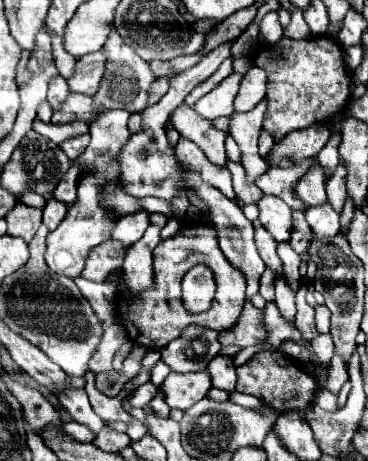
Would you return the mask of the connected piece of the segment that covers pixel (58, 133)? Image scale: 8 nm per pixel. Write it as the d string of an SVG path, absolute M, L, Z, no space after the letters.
M33 121L33 129L35 129L39 135L43 135L43 137L47 137L47 139L51 139L51 141L55 141L55 143L59 145L59 143L63 143L63 141L69 139L69 137L87 133L87 123L75 121L75 125L61 125L61 127L59 127L59 125L53 125L53 123L45 125L45 123L41 123L41 121Z

